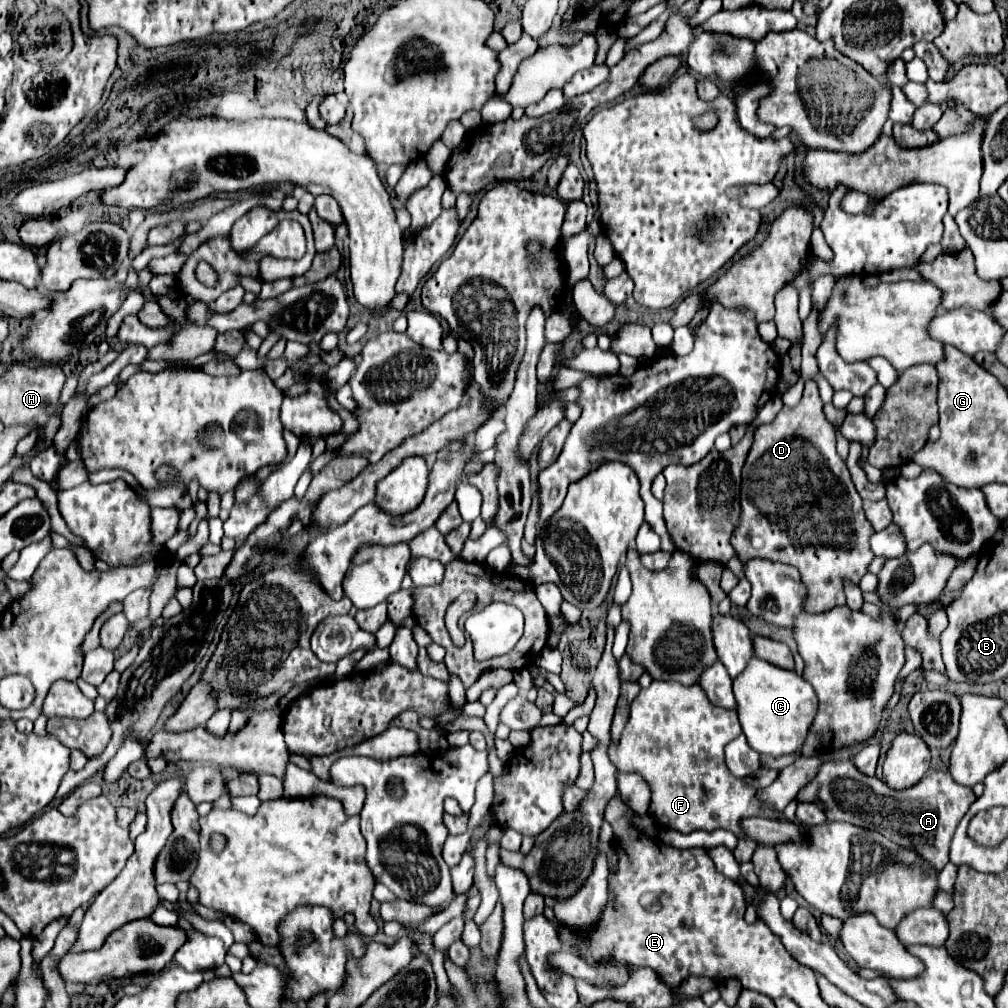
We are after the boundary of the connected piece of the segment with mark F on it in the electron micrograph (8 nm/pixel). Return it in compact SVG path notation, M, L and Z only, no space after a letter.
M652 681L650 687L642 689L640 695L634 699L630 707L630 719L626 723L620 743L616 747L610 745L610 757L620 773L636 771L648 781L652 789L650 811L656 815L656 821L660 825L666 825L680 833L692 833L696 829L704 829L704 831L728 829L738 837L744 837L740 829L740 819L756 817L756 815L770 817L770 819L784 819L784 815L768 807L762 807L754 799L756 789L748 787L744 779L736 779L728 773L724 765L724 747L740 733L742 731L740 731L740 721L736 711L712 705L700 685L684 687L676 681Z

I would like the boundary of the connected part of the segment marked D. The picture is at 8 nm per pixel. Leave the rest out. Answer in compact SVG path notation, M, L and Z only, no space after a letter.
M808 379L802 401L796 407L784 407L772 423L760 425L754 431L754 443L742 469L742 521L740 527L734 529L732 547L738 551L742 563L754 557L762 557L794 565L800 571L804 585L808 587L808 599L804 605L806 611L822 613L846 603L844 581L858 585L866 575L868 565L874 559L872 549L868 547L872 533L874 529L864 515L862 499L850 479L848 467L836 453L834 427L822 411L818 385L814 379Z

